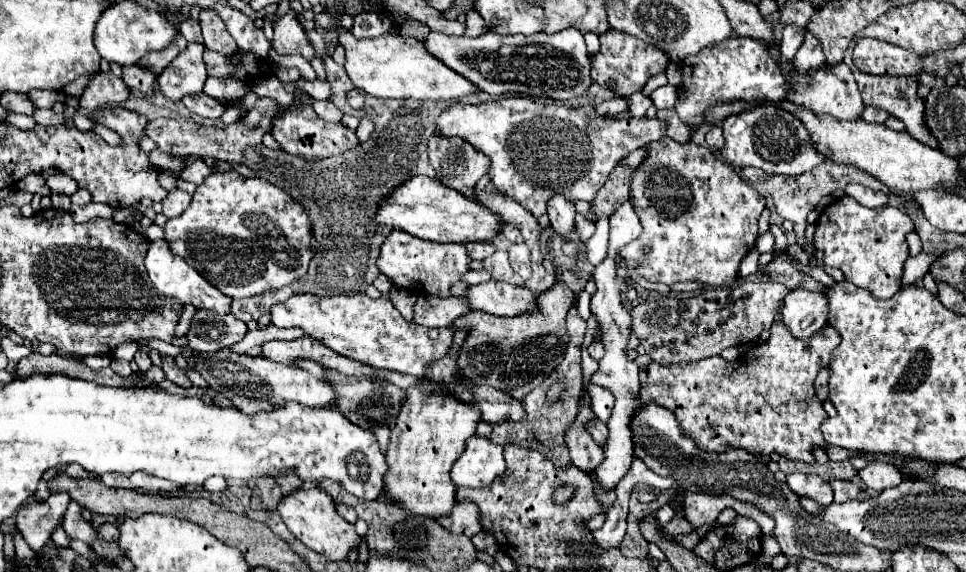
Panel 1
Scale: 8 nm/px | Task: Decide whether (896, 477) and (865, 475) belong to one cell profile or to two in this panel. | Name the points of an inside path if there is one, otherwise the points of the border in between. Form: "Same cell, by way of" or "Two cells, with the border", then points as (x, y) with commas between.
Same cell, by way of (876, 476), (868, 478)

